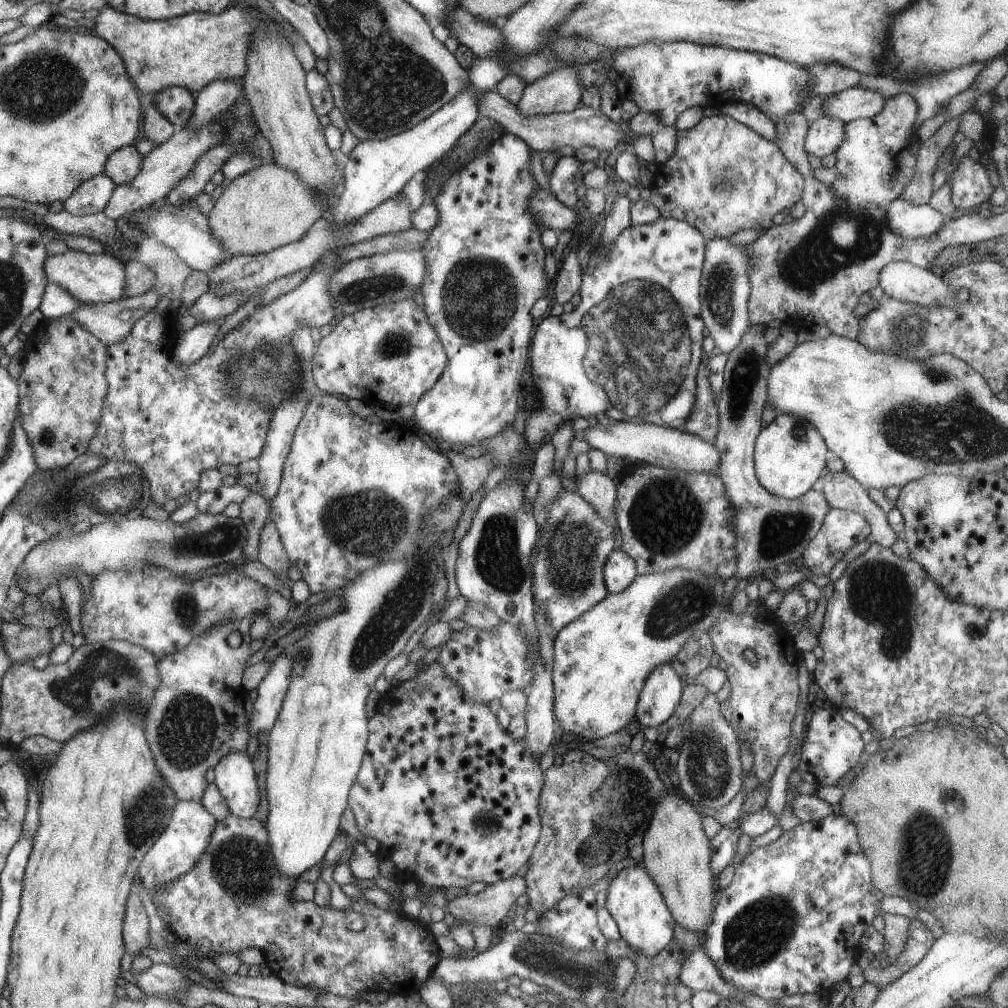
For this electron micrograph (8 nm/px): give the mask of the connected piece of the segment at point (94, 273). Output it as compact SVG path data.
M69 249L49 255L46 262L48 282L58 284L80 303L108 303L126 296L126 263L111 253L87 254Z

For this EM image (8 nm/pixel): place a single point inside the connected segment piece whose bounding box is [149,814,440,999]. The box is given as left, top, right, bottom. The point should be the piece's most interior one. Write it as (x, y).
(232, 898)

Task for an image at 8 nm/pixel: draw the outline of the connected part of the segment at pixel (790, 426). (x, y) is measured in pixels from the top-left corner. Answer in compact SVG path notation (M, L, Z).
M779 413L767 426L762 427L754 442L754 472L759 484L768 493L786 499L797 499L813 486L825 466L826 441L818 429L797 415Z

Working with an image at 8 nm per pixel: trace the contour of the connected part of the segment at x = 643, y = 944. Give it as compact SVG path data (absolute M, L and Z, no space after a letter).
M641 862L622 868L610 879L606 889L604 907L617 922L621 940L647 956L657 955L673 936L674 915L667 908L665 898L661 898L661 893Z

